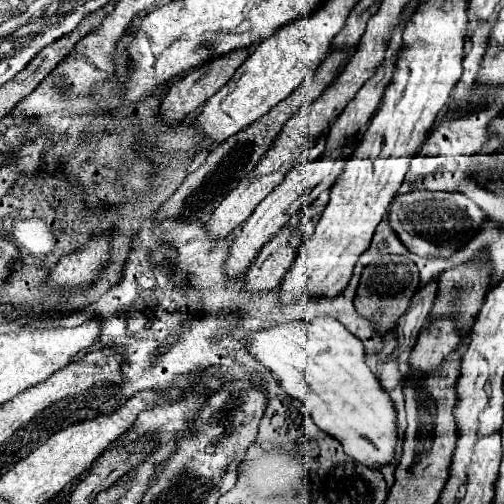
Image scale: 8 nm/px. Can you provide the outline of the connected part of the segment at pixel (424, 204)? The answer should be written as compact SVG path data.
M412 191L408 195L402 195L402 197L396 197L390 205L390 221L392 221L392 227L394 231L398 233L400 241L416 255L420 257L446 257L446 253L452 255L454 247L450 245L450 235L454 231L466 231L468 235L478 227L478 223L482 223L484 219L484 211L470 199L466 199L464 195L458 195L458 193L446 193L446 191Z

